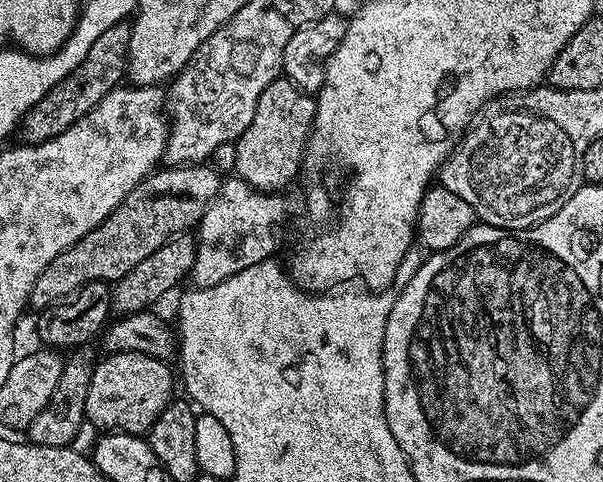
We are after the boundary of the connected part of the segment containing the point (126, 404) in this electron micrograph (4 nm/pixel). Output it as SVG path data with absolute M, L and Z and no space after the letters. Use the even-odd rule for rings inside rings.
M121 352L120 354L107 354L103 359L96 361L95 369L91 372L89 380L89 396L85 400L87 409L86 421L95 426L100 426L103 432L118 432L121 434L146 435L151 425L161 416L165 407L173 401L171 394L177 390L177 382L171 379L171 370L162 358L145 356L141 352Z

